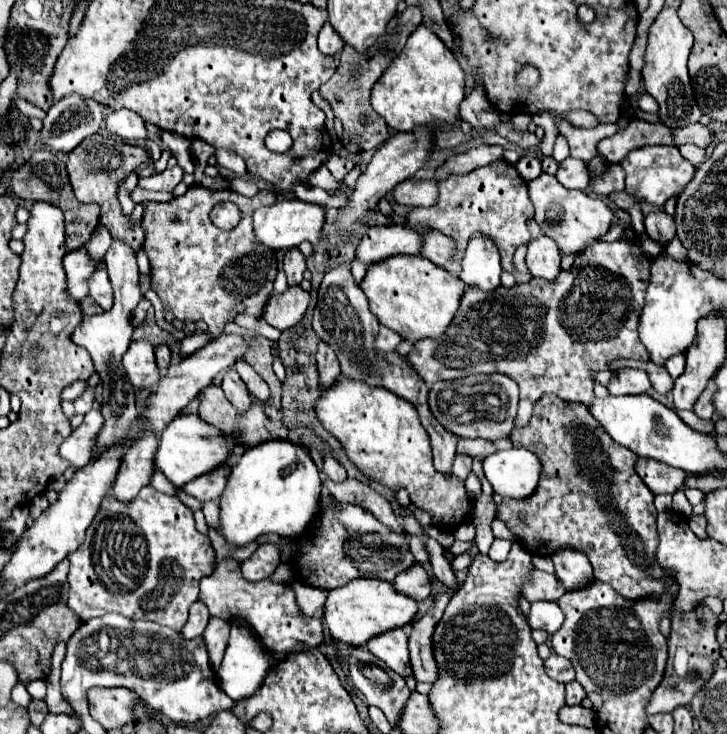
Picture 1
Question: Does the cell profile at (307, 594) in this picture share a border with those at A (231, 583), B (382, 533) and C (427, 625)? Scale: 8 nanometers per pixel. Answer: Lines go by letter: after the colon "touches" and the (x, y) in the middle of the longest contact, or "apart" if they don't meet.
A: touches (297, 605)
B: touches (306, 584)
C: apart

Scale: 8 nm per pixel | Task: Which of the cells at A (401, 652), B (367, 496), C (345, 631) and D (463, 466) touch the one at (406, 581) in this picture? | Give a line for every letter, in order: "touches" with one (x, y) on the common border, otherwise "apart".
A: apart
B: apart
C: touches (402, 592)
D: apart

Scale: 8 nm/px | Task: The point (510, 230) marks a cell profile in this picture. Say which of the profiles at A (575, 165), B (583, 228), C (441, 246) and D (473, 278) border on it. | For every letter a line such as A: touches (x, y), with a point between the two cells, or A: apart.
A: apart
B: touches (530, 199)
C: touches (447, 236)
D: touches (493, 242)

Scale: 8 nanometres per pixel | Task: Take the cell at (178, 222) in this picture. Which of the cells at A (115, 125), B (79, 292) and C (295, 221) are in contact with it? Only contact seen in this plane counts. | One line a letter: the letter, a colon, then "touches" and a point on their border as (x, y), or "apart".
A: apart
B: apart
C: touches (253, 227)

